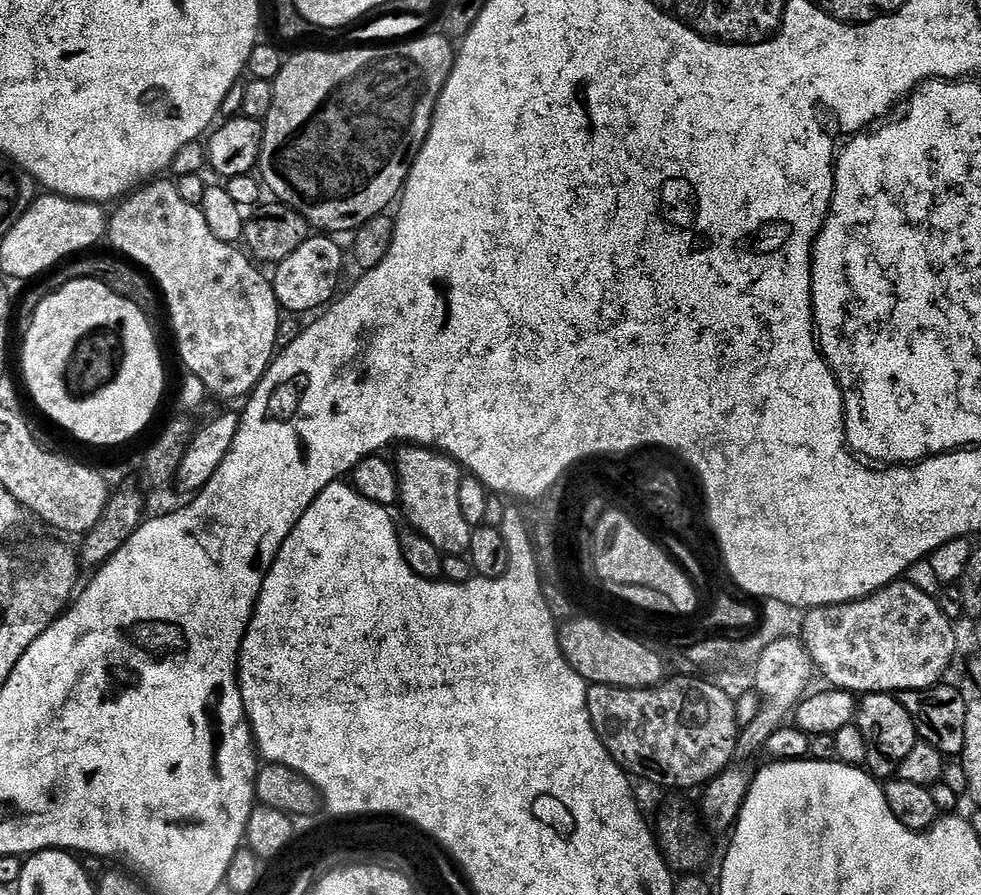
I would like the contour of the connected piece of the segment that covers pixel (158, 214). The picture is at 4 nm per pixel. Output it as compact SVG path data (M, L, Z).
M160 182L145 183L139 190L133 191L127 198L119 201L118 207L120 209L116 213L113 211L108 218L107 243L112 243L113 250L111 249L111 251L113 253L119 254L123 259L135 265L137 269L143 270L154 281L163 303L164 300L168 303L168 316L172 319L172 332L176 335L176 348L180 351L180 360L192 371L189 373L200 381L201 389L205 393L213 392L220 400L241 399L240 401L243 401L245 398L251 396L252 391L260 385L260 379L264 377L266 370L271 366L278 352L276 339L280 336L280 316L282 317L282 309L279 302L276 301L276 292L272 288L269 277L267 275L264 277L259 272L261 269L237 245L227 244L218 238L214 238L214 230L210 230L210 226L204 217L203 207L199 203L192 204L187 201L179 193L175 183L156 183Z

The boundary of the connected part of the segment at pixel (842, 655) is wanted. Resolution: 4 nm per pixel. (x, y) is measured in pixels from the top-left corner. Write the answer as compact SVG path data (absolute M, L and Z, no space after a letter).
M904 583L889 584L865 600L814 608L805 615L808 617L802 633L804 649L810 654L815 671L819 675L821 672L833 689L853 694L927 693L945 679L943 676L956 656L956 628L944 616L935 595L927 596L918 585Z

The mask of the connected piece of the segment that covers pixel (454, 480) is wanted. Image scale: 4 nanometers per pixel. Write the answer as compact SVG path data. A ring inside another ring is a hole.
M404 446L397 452L400 453L394 459L394 469L400 483L398 504L404 507L407 523L444 556L463 557L470 546L473 525L463 516L459 505L460 465L430 448Z

